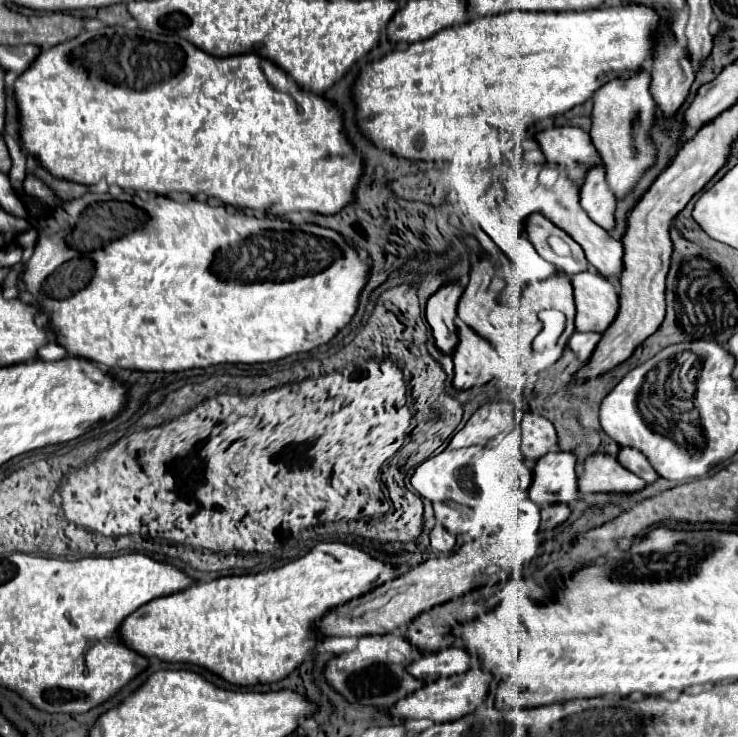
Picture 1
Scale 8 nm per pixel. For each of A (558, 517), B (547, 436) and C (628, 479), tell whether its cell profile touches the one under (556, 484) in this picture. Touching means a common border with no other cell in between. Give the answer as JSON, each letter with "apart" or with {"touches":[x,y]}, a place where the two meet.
{"A":{"touches":[558,501]},"B":{"touches":[547,452]},"C":{"touches":[576,479]}}

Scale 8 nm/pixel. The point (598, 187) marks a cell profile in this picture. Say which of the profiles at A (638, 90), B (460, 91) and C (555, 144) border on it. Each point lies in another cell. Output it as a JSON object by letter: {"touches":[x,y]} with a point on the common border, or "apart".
{"A":{"touches":[608,185]},"B":"apart","C":{"touches":[587,175]}}

